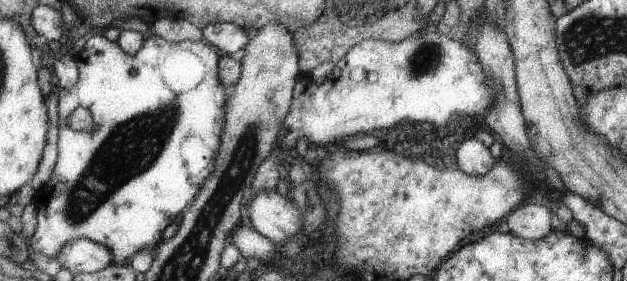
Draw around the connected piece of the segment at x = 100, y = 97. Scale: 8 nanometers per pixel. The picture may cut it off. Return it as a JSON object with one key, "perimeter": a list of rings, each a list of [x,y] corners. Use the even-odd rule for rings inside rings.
{"perimeter":[[[95,35],[87,40],[85,48],[74,54],[76,68],[78,69],[77,83],[73,88],[59,90],[58,112],[60,116],[60,141],[59,158],[51,175],[51,180],[35,194],[33,202],[37,208],[37,228],[31,237],[33,249],[50,257],[57,257],[61,249],[67,242],[87,237],[89,240],[98,242],[106,246],[112,254],[112,262],[116,265],[129,265],[129,260],[133,254],[140,250],[148,250],[152,254],[156,248],[155,244],[161,240],[161,232],[167,224],[171,224],[179,212],[187,209],[193,202],[200,186],[213,173],[214,161],[217,158],[218,147],[221,142],[222,127],[224,126],[224,114],[226,102],[229,102],[229,91],[225,88],[219,78],[219,58],[214,48],[201,41],[179,41],[170,43],[157,35],[147,38],[141,48],[133,56],[127,56],[115,41],[107,41],[103,35]],[[84,106],[93,113],[95,122],[94,128],[90,131],[75,130],[69,122],[70,116],[76,108]]]}

